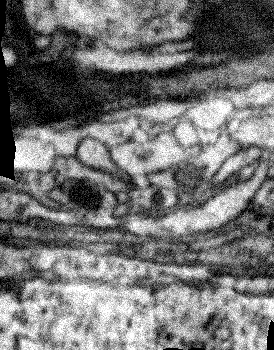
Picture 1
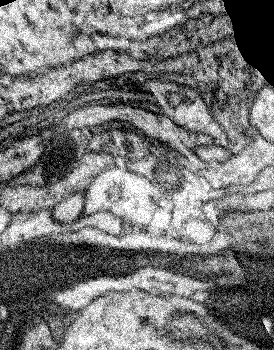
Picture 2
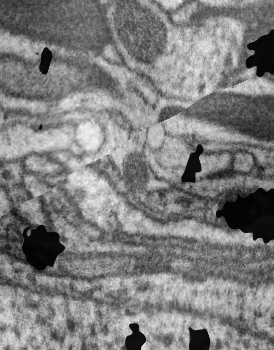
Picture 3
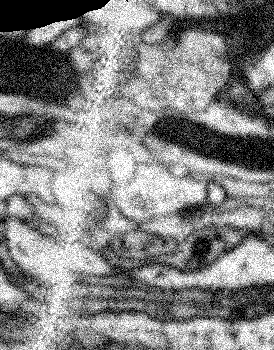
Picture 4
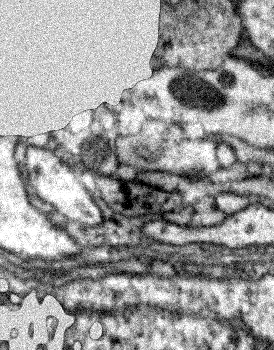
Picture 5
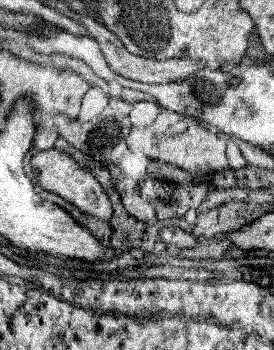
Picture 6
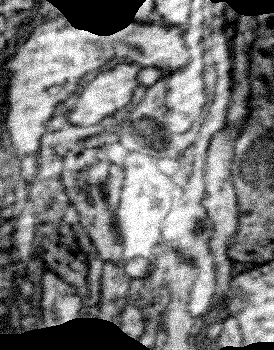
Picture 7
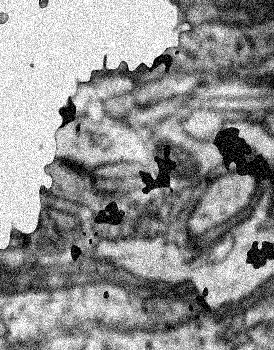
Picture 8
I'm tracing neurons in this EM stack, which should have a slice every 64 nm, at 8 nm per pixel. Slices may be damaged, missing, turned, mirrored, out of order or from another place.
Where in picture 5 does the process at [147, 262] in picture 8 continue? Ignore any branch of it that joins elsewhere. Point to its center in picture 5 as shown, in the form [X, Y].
[0, 196]

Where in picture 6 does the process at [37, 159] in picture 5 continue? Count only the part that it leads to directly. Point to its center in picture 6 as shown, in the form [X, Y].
[60, 174]

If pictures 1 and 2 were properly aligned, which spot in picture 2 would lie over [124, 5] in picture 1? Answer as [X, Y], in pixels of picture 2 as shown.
[119, 345]

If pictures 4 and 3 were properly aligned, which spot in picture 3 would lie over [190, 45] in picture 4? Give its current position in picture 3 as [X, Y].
[209, 30]

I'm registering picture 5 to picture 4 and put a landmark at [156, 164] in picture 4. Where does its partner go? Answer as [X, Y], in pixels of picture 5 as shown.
[163, 123]

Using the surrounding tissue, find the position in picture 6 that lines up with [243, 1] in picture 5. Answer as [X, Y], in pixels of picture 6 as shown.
[263, 4]

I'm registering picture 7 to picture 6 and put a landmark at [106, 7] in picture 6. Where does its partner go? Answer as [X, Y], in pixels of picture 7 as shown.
[273, 111]

